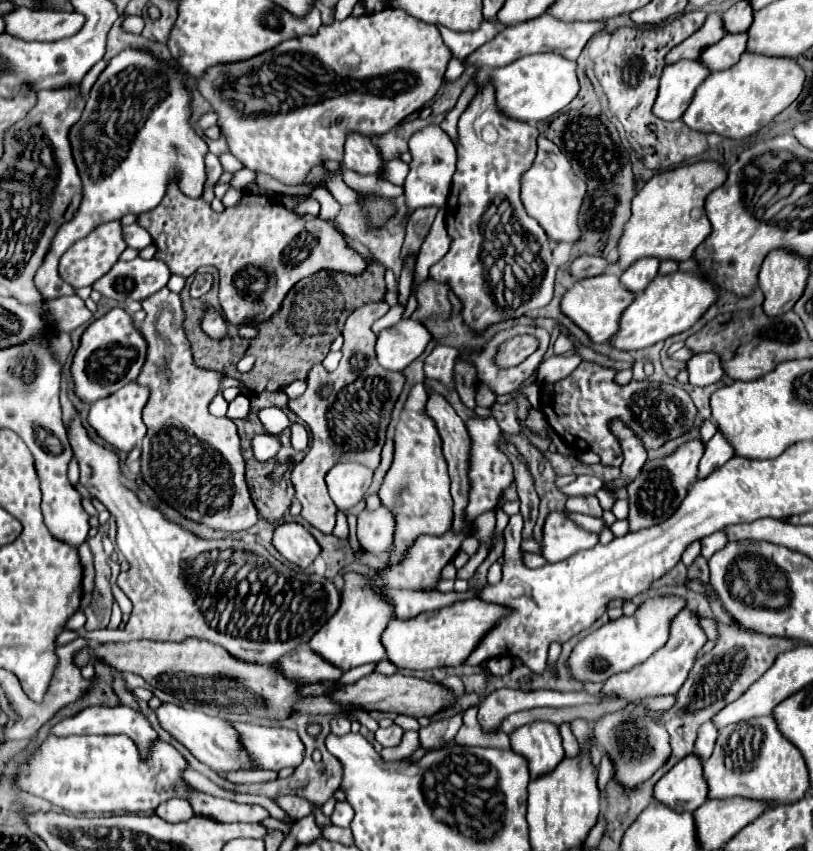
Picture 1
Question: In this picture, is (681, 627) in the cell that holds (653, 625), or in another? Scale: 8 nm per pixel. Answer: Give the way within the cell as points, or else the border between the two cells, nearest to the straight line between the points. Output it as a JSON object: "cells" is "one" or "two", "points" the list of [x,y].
{"cells":"two","points":[[642,663],[648,661],[648,658],[651,658],[662,646],[666,645],[666,642],[670,639],[672,620],[687,607]]}

